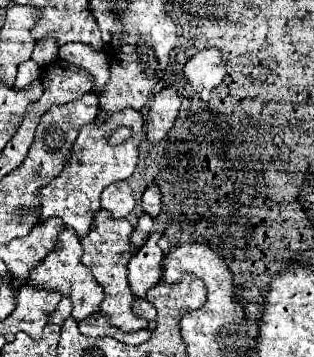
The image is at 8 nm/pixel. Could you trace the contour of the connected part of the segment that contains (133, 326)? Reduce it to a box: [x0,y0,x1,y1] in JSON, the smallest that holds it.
[83,211,147,331]

